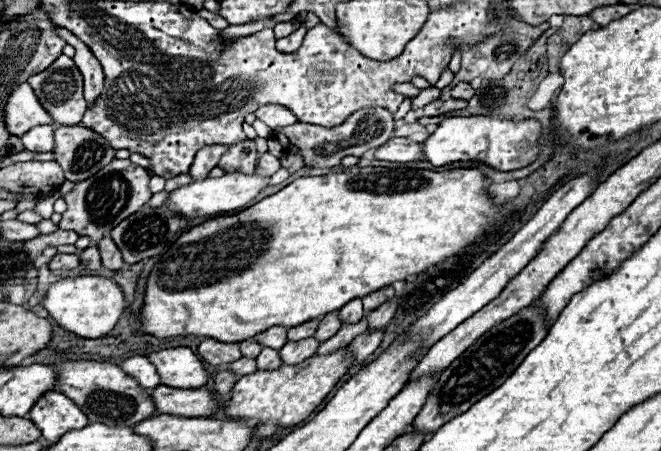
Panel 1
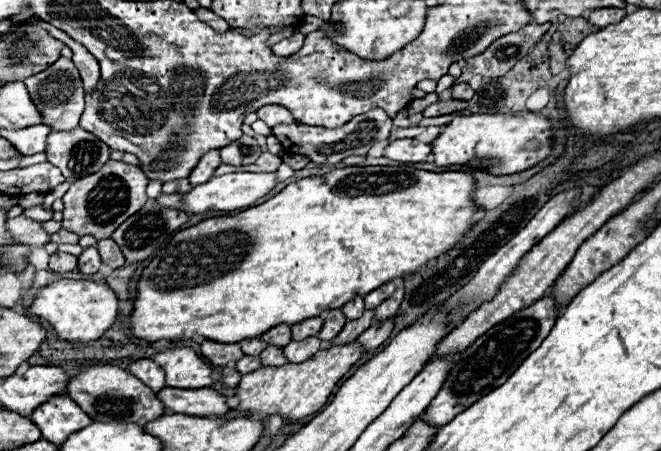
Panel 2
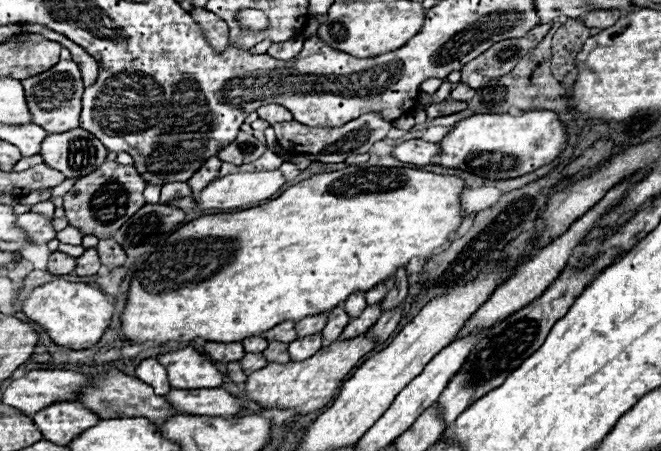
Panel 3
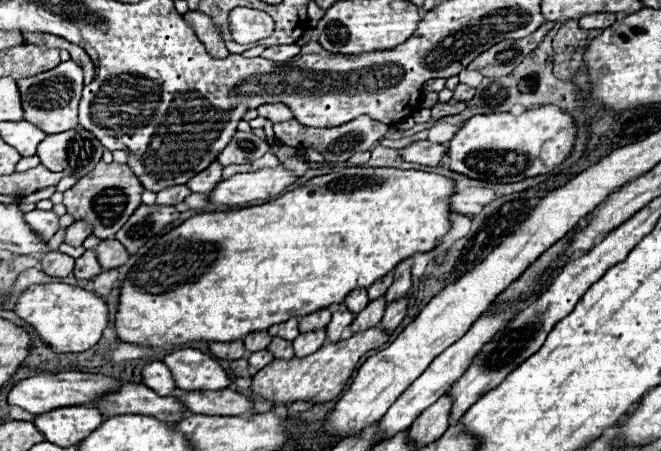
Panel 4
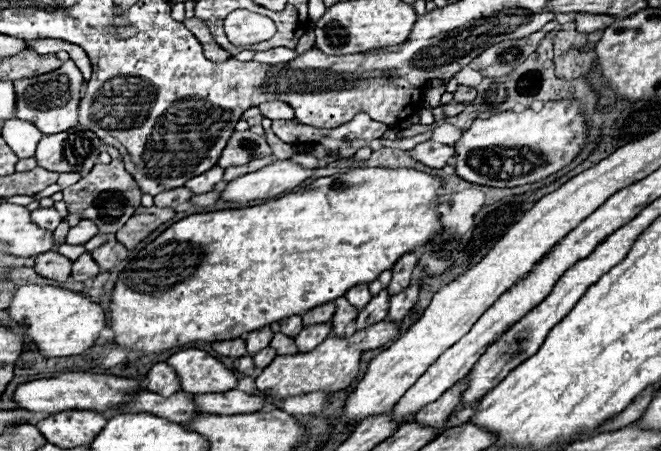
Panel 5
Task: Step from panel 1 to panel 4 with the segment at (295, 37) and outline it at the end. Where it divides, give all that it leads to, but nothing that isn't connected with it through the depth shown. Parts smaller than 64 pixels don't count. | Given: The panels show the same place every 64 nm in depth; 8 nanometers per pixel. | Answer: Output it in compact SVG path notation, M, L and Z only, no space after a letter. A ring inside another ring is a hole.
M298 44L272 46L272 48L266 48L266 50L260 54L260 58L264 58L264 60L272 60L272 62L288 62L288 60L292 60L298 52L300 52Z

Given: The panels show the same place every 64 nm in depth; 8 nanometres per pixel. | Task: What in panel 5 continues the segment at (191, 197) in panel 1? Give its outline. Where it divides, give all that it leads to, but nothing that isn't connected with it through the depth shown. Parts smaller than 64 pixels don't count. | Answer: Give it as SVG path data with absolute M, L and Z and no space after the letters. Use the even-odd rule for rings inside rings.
M274 160L256 172L238 176L222 192L222 200L230 202L250 202L280 196L314 174L314 168L302 168L292 160Z

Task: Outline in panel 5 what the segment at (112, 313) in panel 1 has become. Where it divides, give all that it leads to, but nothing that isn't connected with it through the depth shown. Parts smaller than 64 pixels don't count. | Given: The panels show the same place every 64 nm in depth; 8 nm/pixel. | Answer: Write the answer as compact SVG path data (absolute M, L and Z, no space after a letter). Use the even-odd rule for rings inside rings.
M14 286L14 296L6 312L16 324L28 326L30 342L34 342L38 352L46 358L82 354L96 342L100 330L106 326L104 310L100 308L100 304L92 302L88 296L80 292L70 292L56 286Z

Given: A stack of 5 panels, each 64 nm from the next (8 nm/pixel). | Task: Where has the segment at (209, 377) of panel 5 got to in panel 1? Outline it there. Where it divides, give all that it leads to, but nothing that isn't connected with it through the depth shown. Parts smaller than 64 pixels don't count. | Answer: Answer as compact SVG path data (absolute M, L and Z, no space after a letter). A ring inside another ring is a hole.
M186 346L160 350L148 358L156 366L164 386L188 390L202 388L208 382L208 370L204 368L202 360Z

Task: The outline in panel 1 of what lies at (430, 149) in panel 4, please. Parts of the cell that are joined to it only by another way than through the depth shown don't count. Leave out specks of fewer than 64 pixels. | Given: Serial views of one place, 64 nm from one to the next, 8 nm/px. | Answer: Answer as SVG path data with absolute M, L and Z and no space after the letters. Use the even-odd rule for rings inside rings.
M392 138L378 148L376 158L388 162L418 162L424 160L424 150L422 144L414 144L408 138Z

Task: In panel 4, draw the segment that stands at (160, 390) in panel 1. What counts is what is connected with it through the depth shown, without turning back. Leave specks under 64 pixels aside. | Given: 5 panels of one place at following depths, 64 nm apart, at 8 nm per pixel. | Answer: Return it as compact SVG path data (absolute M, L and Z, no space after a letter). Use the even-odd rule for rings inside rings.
M206 390L206 392L180 392L180 400L190 408L192 414L210 416L238 416L252 410L254 402L240 392L226 390Z

